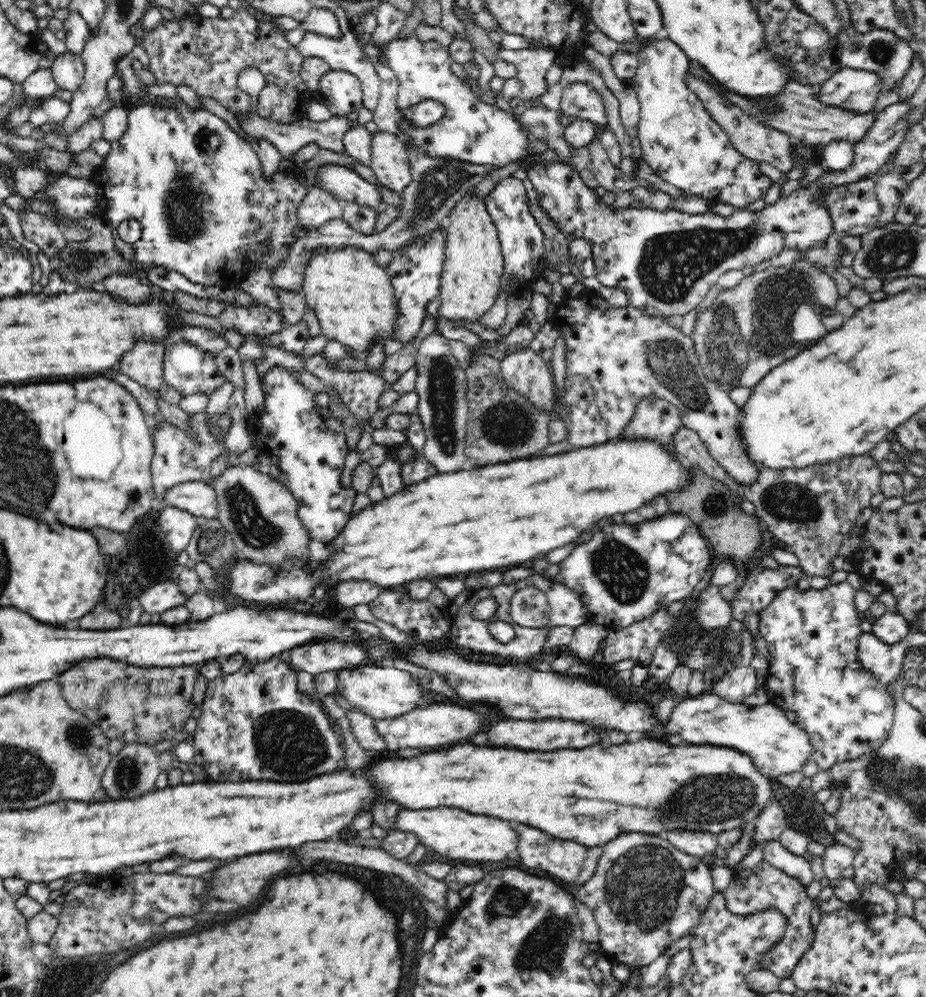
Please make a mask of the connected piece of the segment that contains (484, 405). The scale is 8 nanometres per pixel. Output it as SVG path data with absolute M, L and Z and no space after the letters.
M482 355L475 356L474 362L465 369L470 410L466 456L470 460L476 460L478 466L526 458L550 446L550 422L554 419L554 415L537 408L526 396L510 388L498 373L499 366L497 358Z

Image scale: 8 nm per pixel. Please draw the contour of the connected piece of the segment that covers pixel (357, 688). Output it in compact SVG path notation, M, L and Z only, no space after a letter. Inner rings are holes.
M373 663L338 671L336 691L347 698L355 710L371 716L375 721L398 718L415 710L422 700L423 693L418 685L418 679L411 672L394 668L389 664Z

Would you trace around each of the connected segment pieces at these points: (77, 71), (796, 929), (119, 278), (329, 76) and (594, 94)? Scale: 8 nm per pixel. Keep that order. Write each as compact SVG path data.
M66 49L54 59L50 70L58 88L73 93L82 84L85 75L84 59Z
M763 862L752 870L735 874L730 886L723 892L723 896L728 910L736 913L739 918L748 917L757 910L768 907L776 907L787 916L786 936L767 954L763 961L763 969L772 971L781 979L790 977L796 964L802 958L802 953L810 948L814 938L812 927L810 927L810 914L812 914L814 903L812 898L808 897L807 890L779 868Z
M114 273L103 278L100 288L108 291L114 297L134 304L152 297L149 285L146 285L143 280L133 278L131 275L124 275L124 273Z
M330 70L320 78L320 88L314 98L325 104L334 115L343 115L363 108L364 94L357 76L342 70Z
M575 82L562 92L562 104L560 104L558 113L592 123L607 124L606 110L602 96L594 87L586 83Z

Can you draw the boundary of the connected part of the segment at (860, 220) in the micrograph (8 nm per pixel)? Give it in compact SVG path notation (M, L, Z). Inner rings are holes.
M860 177L831 187L822 187L817 194L817 203L828 213L833 234L860 236L880 226L882 205L876 196L874 177Z

